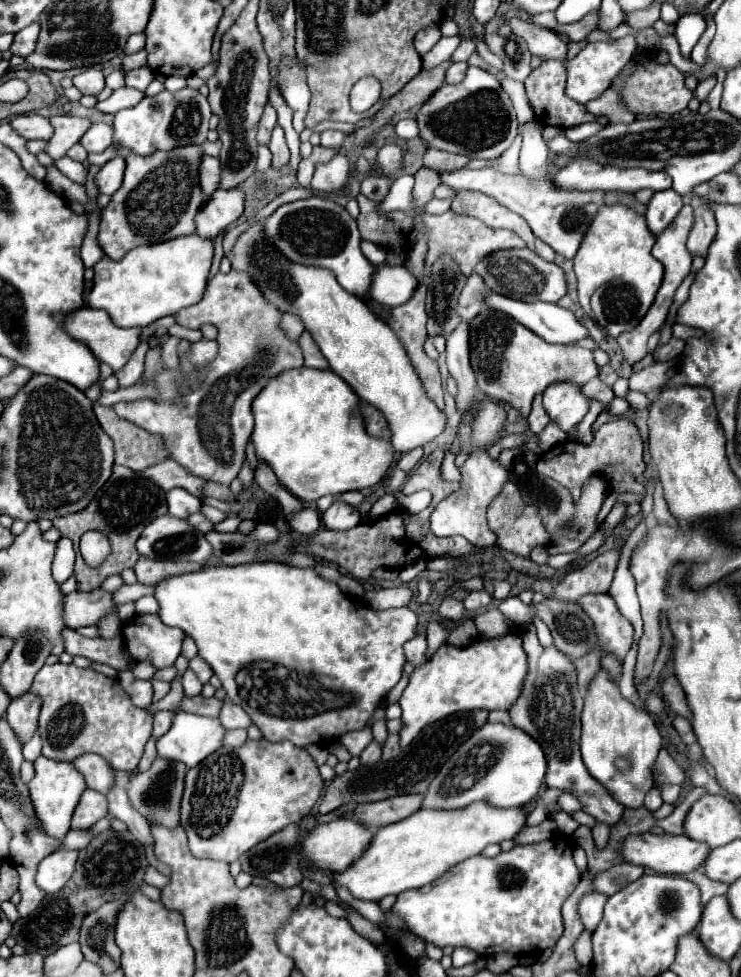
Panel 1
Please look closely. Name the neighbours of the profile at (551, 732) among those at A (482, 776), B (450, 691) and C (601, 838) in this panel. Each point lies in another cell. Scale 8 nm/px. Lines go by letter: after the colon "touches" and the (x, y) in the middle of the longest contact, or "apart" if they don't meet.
A: touches (539, 745)
B: touches (525, 670)
C: touches (605, 824)

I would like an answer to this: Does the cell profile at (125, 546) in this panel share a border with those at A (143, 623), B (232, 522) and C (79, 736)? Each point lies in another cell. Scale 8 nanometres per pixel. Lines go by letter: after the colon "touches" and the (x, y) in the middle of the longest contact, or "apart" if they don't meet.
A: apart
B: apart
C: apart

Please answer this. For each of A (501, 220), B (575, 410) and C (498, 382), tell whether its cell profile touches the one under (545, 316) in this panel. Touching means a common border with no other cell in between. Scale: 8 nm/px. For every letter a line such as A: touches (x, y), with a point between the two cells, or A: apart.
A: apart
B: apart
C: touches (525, 326)

